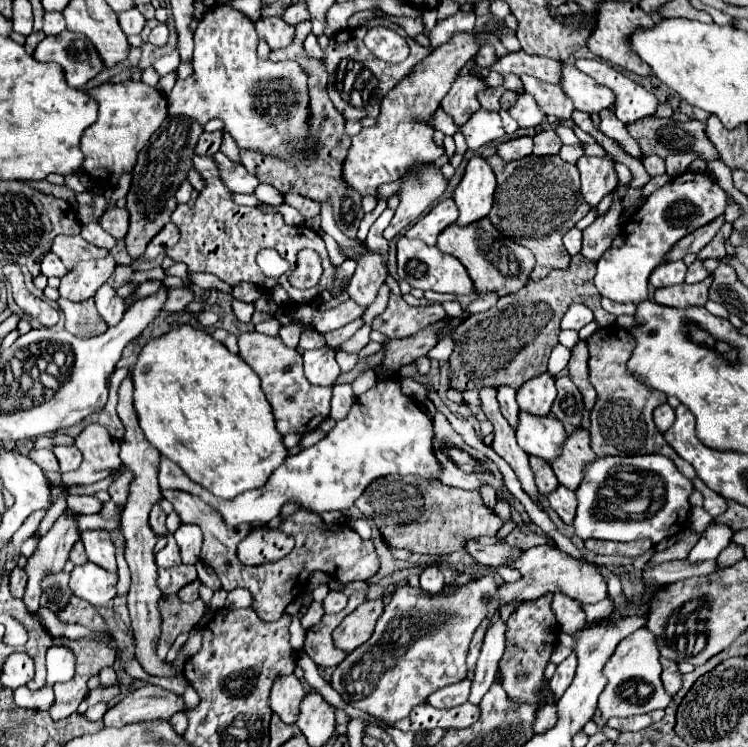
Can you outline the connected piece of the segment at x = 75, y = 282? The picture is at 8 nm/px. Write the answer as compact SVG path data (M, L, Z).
M108 254L102 260L90 260L82 262L82 266L76 266L62 278L60 284L60 296L68 298L72 302L84 302L94 296L94 292L106 282L116 268L114 258Z

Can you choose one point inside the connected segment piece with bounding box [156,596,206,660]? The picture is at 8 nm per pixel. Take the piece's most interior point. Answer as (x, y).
(177, 616)

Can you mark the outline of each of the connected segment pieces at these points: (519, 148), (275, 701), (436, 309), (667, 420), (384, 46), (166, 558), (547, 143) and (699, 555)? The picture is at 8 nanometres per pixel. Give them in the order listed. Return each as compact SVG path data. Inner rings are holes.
M522 136L514 140L506 140L498 146L498 156L506 162L510 160L520 160L524 156L532 154L532 136Z
M290 674L286 678L278 678L274 682L274 690L270 692L270 706L282 718L284 724L294 724L300 714L300 702L306 696L300 680Z
M390 294L390 304L374 318L374 330L382 332L386 338L408 338L440 322L444 316L446 312L438 302L428 306L410 306L400 294Z
M662 404L654 410L654 424L660 432L666 432L674 424L674 410L668 404Z
M372 28L368 30L364 44L368 46L368 50L384 60L384 62L402 62L408 56L408 44L406 40L396 34L390 28Z
M166 534L166 538L168 538L166 548L164 548L164 550L160 550L160 552L156 554L156 564L158 564L160 568L172 568L172 566L182 564L180 548L178 548L178 544L176 544L174 536L172 536L172 534Z
M544 130L534 136L534 156L558 154L560 148L562 148L562 140L556 136L554 130Z
M710 524L700 538L700 542L690 550L688 554L688 564L700 564L704 560L716 560L718 554L730 544L732 530L728 526L716 526Z

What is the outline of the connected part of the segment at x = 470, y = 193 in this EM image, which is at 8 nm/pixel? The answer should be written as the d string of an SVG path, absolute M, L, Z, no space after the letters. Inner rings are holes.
M472 156L462 182L454 192L456 206L460 210L458 226L468 226L486 218L494 204L496 176L490 164L482 156Z

